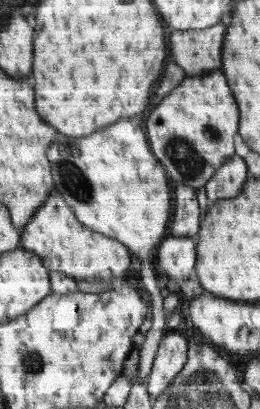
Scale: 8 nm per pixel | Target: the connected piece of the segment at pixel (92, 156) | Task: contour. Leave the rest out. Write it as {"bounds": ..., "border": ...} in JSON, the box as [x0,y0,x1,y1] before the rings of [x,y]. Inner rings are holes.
{"bounds":[48,118,174,385],"border":[[[129,118],[119,120],[119,124],[113,124],[85,138],[61,134],[57,136],[55,144],[48,148],[48,156],[53,166],[55,190],[64,196],[76,212],[77,218],[95,232],[119,240],[142,260],[145,278],[143,286],[150,295],[151,326],[139,349],[139,373],[136,382],[147,385],[161,341],[166,331],[169,331],[168,314],[162,307],[163,297],[155,278],[151,278],[151,272],[147,272],[153,270],[149,266],[149,260],[154,257],[153,248],[158,249],[161,242],[170,235],[169,222],[174,211],[174,196],[169,176],[163,164],[151,152],[149,138],[139,126],[133,126]]]}

